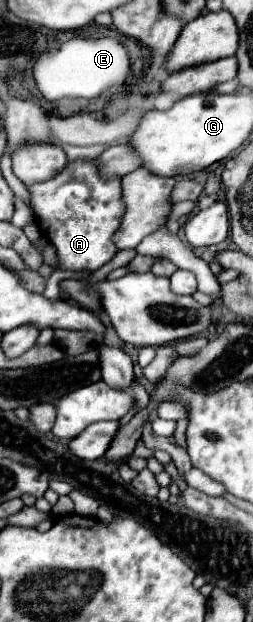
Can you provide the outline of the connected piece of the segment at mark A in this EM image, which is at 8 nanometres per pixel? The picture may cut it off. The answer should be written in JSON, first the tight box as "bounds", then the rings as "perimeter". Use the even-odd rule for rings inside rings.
{"bounds":[27,160,125,272],"perimeter":[[[93,160],[67,162],[65,168],[53,176],[53,180],[37,182],[27,190],[39,230],[57,250],[59,270],[95,272],[117,254],[111,236],[117,232],[125,214],[125,204],[121,200],[121,180],[105,180],[97,172],[97,164],[93,164]]]}

